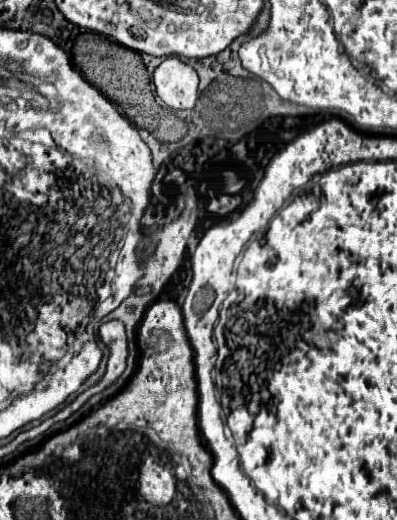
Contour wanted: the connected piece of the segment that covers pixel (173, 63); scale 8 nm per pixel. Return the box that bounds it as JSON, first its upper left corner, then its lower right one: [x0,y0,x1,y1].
[153,57,199,109]

